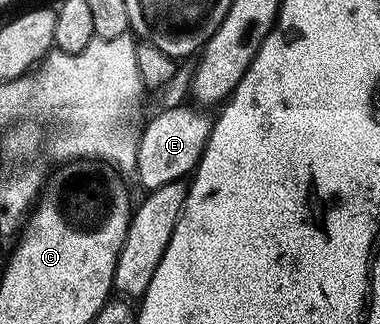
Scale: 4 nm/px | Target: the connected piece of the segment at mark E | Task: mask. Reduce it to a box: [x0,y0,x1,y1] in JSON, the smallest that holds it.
[134,104,212,191]

